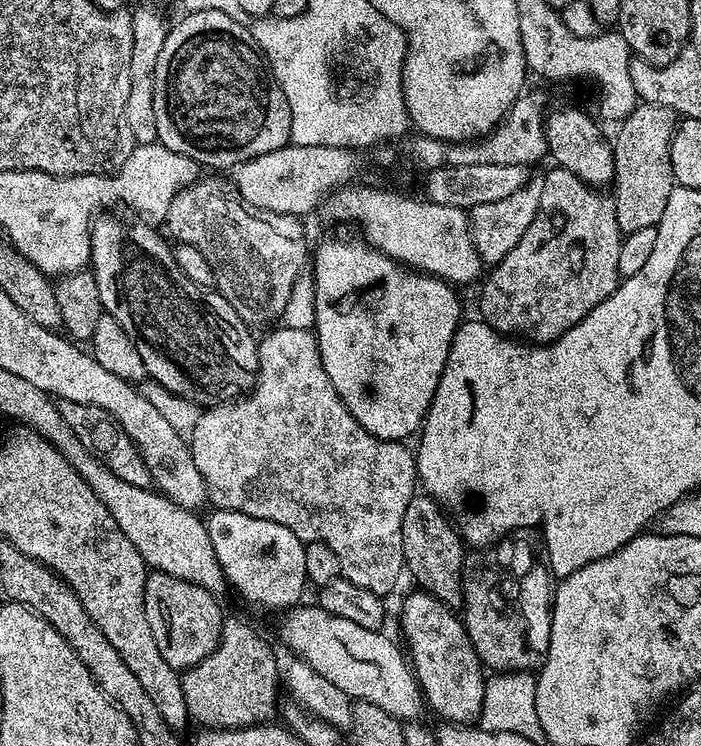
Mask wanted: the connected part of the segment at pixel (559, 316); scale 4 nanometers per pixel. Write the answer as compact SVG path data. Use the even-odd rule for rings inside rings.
M553 167L551 171L546 174L543 173L542 202L538 206L538 214L534 214L534 222L530 222L530 226L526 226L526 234L522 234L522 238L518 238L518 246L514 246L514 250L510 250L510 254L506 254L506 258L502 258L502 262L489 271L492 273L489 274L488 281L485 282L484 289L480 292L481 313L479 312L479 315L484 323L490 325L502 336L515 338L531 345L551 344L553 340L557 340L559 336L566 334L566 330L570 330L579 320L586 318L586 314L590 314L602 301L610 298L622 279L618 270L618 250L620 249L622 233L618 226L615 203L611 199L603 200L599 191L593 190L582 183L570 170Z

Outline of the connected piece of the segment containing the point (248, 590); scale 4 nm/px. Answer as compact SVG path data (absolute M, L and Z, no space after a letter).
M216 508L206 523L210 542L214 546L214 558L218 558L218 566L222 570L225 581L236 592L241 592L252 604L260 608L280 608L288 610L301 603L300 595L306 589L306 550L305 541L299 540L286 526L278 526L278 522L266 522L266 518L250 518L250 514L242 514L234 510Z

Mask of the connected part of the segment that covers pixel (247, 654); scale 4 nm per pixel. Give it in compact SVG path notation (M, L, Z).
M225 615L220 645L202 662L181 675L186 710L193 721L205 729L255 728L277 715L276 699L282 692L282 668L276 665L272 648L240 616Z

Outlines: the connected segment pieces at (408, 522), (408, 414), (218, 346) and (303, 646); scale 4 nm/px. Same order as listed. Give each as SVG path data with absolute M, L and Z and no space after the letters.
M427 494L413 496L402 514L402 550L407 575L412 575L423 591L449 606L461 603L466 548L444 509Z
M324 240L320 245L315 245L314 255L310 260L310 271L312 274L312 281L314 282L314 318L316 319L314 325L314 331L316 334L316 341L318 342L318 350L320 351L320 357L322 358L322 366L326 366L326 374L330 378L330 382L334 386L334 390L338 390L338 394L342 398L342 402L350 410L350 414L355 420L363 426L366 431L378 438L379 440L398 440L401 442L407 441L407 436L415 437L419 433L424 418L428 414L428 408L432 404L434 394L438 390L438 382L442 378L442 370L446 366L446 358L450 354L450 346L452 345L452 339L456 333L456 329L460 327L462 323L462 315L460 316L460 300L456 297L457 292L450 284L442 280L437 280L435 276L430 276L422 272L415 271L405 265L399 264L397 260L392 260L388 256L383 256L377 248L368 247L367 243L359 242L360 244L351 244L348 240Z
M112 214L101 215L92 226L90 271L98 282L98 298L105 313L113 316L118 326L130 334L134 346L138 346L138 354L142 354L145 373L166 390L205 409L235 401L251 392L260 368L256 349L258 340L248 333L251 332L249 325L236 313L234 306L215 291L190 282L190 278L182 274L182 266L178 266L173 245L154 229L147 228L152 226L127 224L108 215Z
M319 606L304 607L285 611L280 624L280 640L295 659L304 660L353 702L378 706L401 722L421 719L420 711L425 711L426 704L401 647L399 650L390 637L383 636L383 631L366 630L366 626L338 618Z

